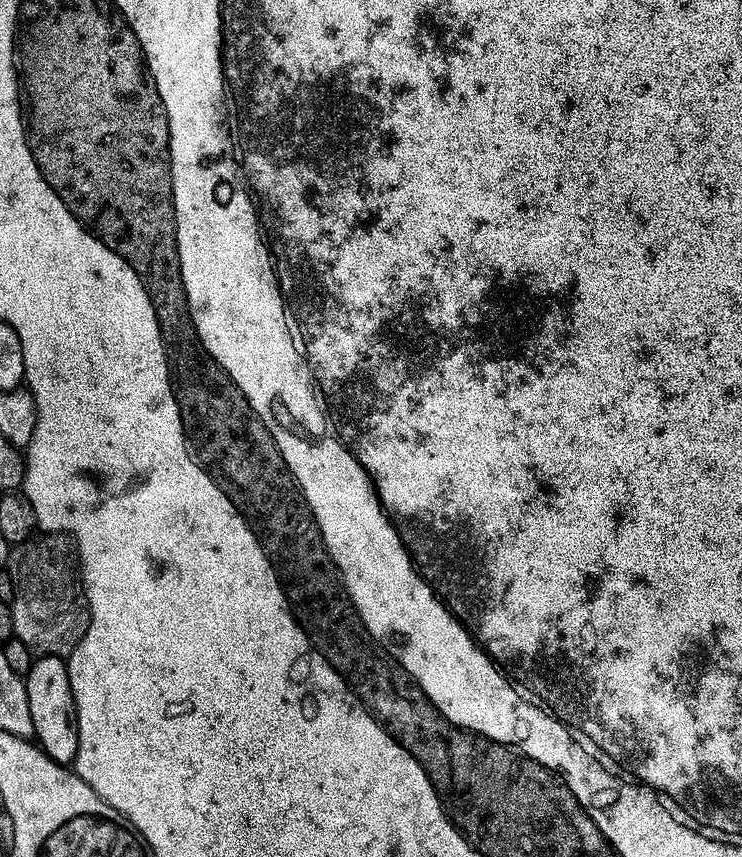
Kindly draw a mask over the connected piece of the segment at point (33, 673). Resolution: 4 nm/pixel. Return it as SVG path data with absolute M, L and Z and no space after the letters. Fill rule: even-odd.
M41 656L33 663L26 683L30 698L30 718L34 718L35 743L54 762L65 766L75 765L80 731L67 663L59 656Z

